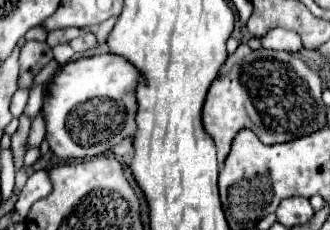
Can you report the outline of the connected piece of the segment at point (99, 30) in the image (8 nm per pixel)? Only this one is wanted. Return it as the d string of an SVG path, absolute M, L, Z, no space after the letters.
M118 16L112 17L107 21L103 22L102 24L86 27L83 29L83 31L93 33L96 36L99 43L105 43L106 38L111 32L112 28L114 27L114 24L116 23L117 19Z

